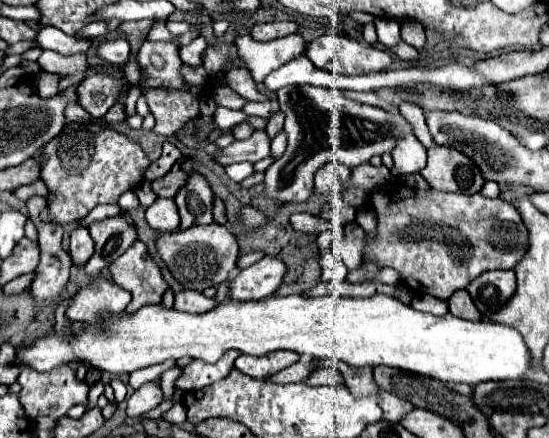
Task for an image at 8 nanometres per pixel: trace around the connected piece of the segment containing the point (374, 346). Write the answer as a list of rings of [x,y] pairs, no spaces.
[[[335,294],[321,298],[271,296],[255,302],[223,302],[207,314],[183,314],[157,304],[145,306],[135,314],[125,314],[123,318],[105,316],[101,326],[107,330],[105,334],[81,330],[71,340],[59,340],[57,336],[41,338],[33,346],[17,350],[17,364],[47,372],[63,362],[83,360],[93,368],[121,376],[169,358],[179,360],[191,356],[215,362],[229,348],[253,356],[291,350],[303,358],[335,358],[351,366],[385,364],[441,382],[471,386],[489,380],[525,380],[533,368],[531,352],[515,328],[489,320],[471,322],[453,314],[433,316],[413,310],[385,294],[371,298],[341,298]]]

